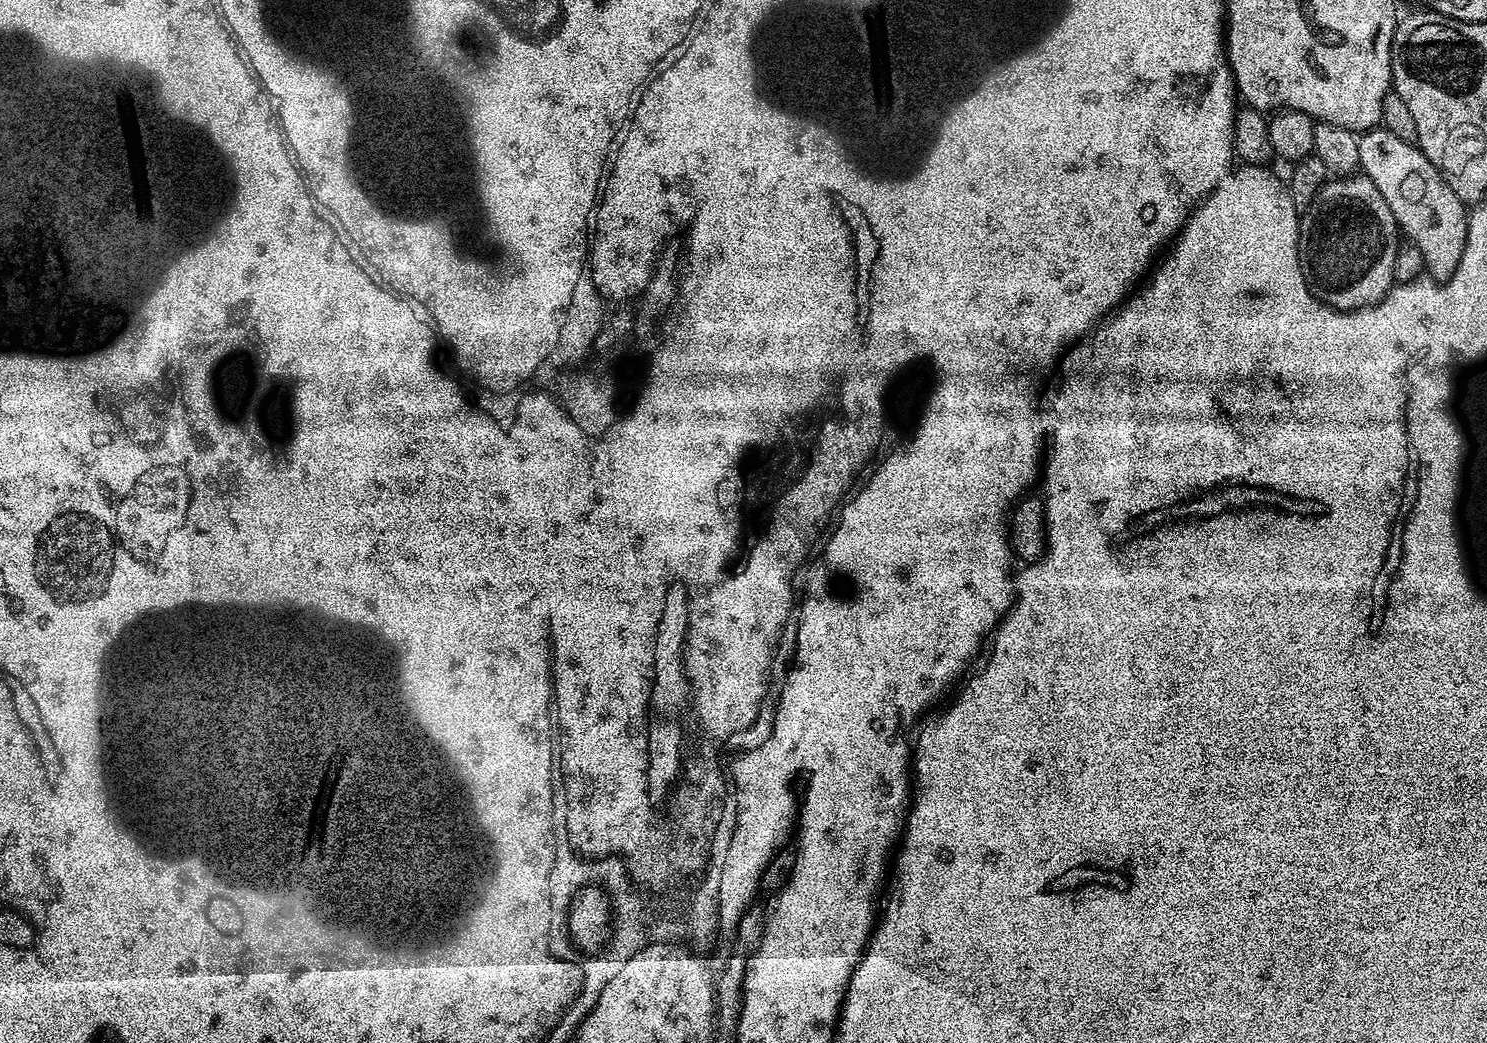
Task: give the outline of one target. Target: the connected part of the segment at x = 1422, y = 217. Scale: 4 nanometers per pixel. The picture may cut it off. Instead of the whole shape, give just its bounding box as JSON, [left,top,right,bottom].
[1358,126,1468,281]

